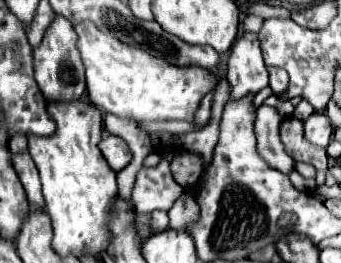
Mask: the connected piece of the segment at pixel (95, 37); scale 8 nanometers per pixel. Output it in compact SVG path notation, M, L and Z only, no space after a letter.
M80 22L74 26L74 30L78 34L76 46L86 68L88 98L104 112L132 118L136 122L194 120L200 98L216 86L216 78L208 70L196 66L170 66L162 58L154 58L112 34L104 34L92 22Z

